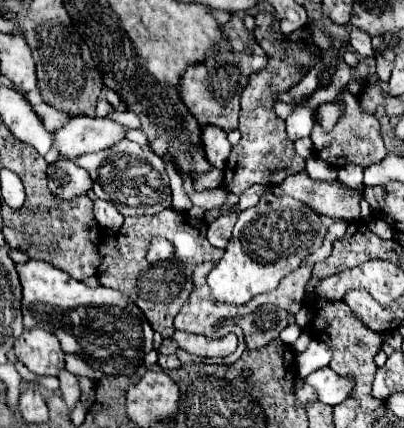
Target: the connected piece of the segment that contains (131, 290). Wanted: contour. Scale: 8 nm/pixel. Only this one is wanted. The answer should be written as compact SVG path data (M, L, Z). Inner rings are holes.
M172 207L160 211L158 215L150 217L126 217L122 229L118 231L118 253L112 257L104 257L104 261L98 267L98 279L102 285L118 289L126 293L144 313L144 317L150 321L152 329L160 333L162 337L172 337L178 347L186 350L188 353L200 355L200 357L226 357L234 353L238 346L238 339L234 333L229 333L222 339L208 339L204 335L184 333L176 331L172 321L182 309L182 305L188 301L190 293L194 291L192 283L192 269L204 261L220 261L224 255L224 249L214 247L208 237L206 237L208 225L204 221L192 219L188 213L178 213ZM152 237L166 237L176 253L172 259L164 263L148 263L146 253ZM202 347L202 349L198 349Z

